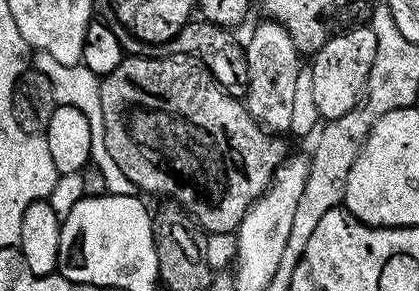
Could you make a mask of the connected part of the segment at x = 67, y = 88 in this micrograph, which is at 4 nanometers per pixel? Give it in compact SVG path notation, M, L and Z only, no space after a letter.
M36 50L31 59L32 66L41 74L47 75L51 81L51 87L55 90L55 99L58 105L73 106L76 110L83 111L91 123L91 137L93 138L93 157L99 159L104 178L107 179L109 193L112 196L132 196L135 186L132 178L115 163L109 148L106 146L106 127L103 123L103 111L100 92L100 78L83 63L79 65L67 65L60 63L59 59L41 50Z

